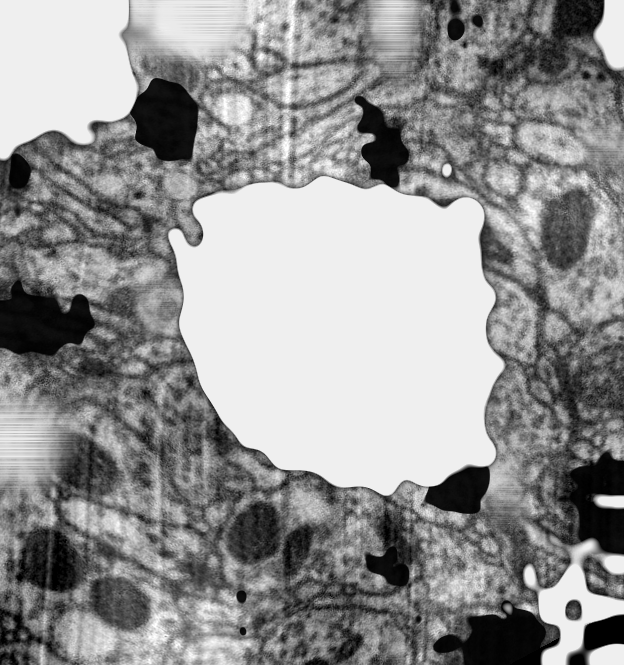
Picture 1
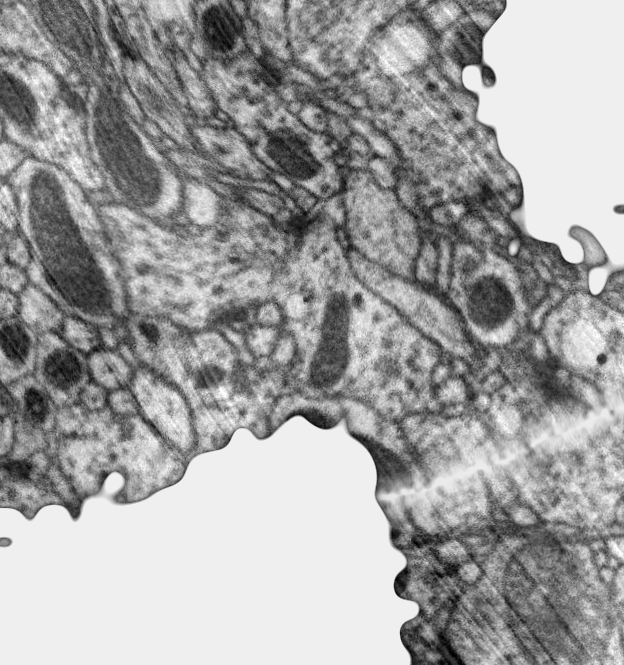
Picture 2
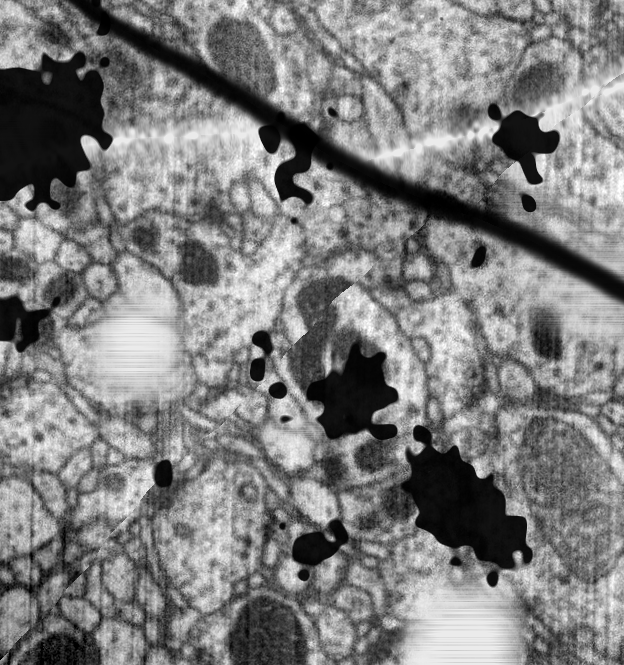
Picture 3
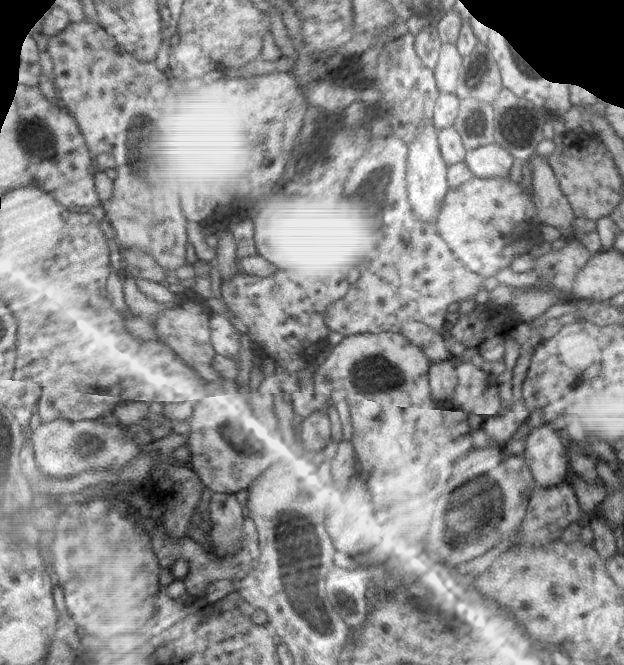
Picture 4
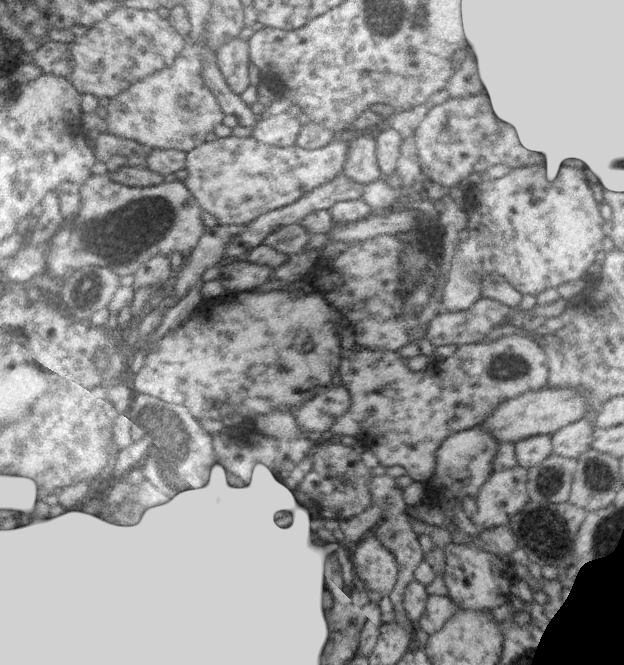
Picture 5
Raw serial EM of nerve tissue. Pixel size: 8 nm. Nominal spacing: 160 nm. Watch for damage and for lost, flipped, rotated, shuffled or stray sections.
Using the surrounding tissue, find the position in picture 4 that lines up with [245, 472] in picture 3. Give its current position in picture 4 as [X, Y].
[523, 372]

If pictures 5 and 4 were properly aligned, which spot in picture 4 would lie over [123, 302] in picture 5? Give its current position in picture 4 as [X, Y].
[348, 560]

